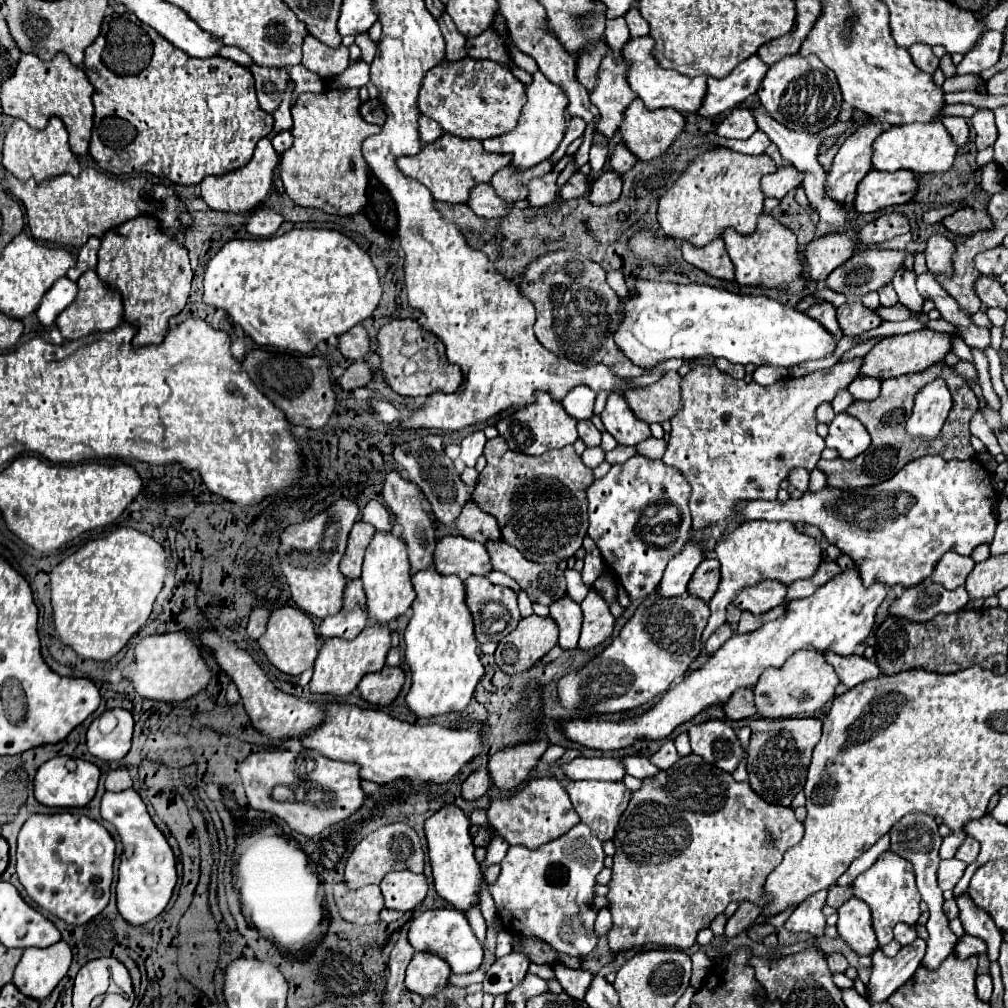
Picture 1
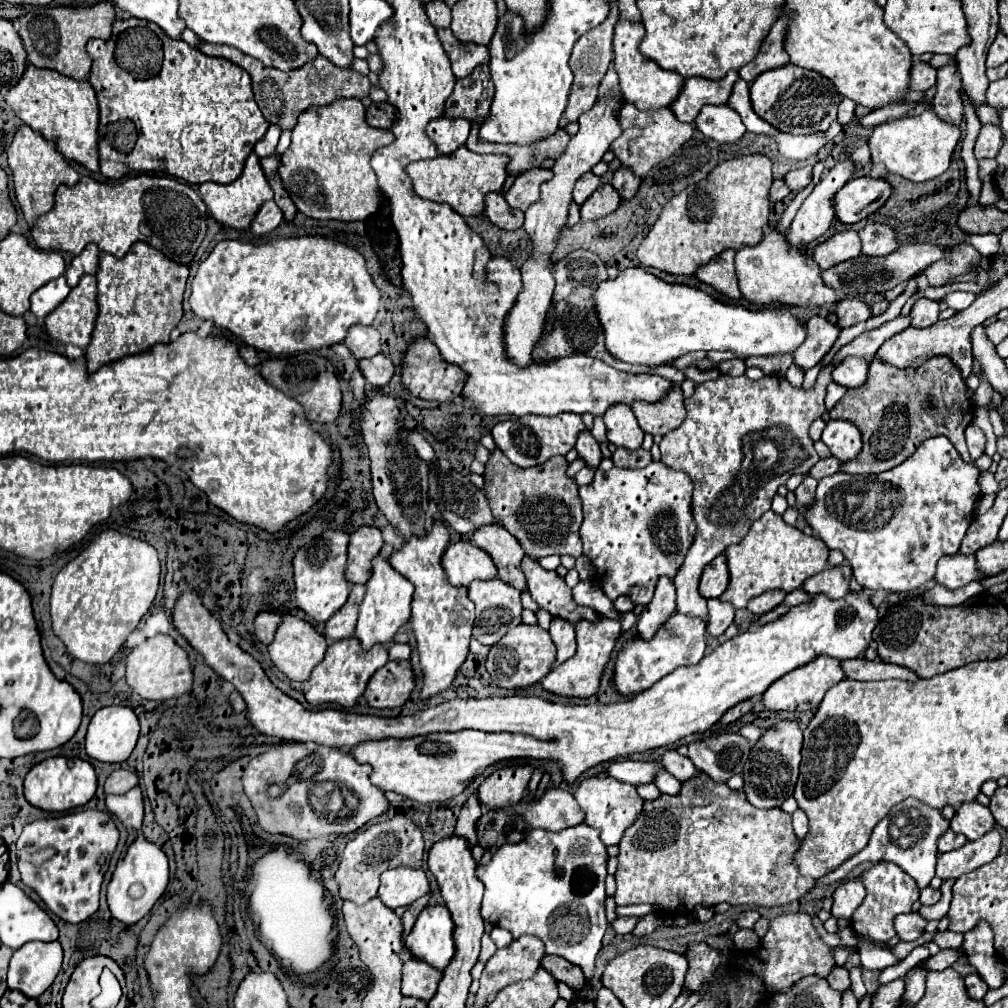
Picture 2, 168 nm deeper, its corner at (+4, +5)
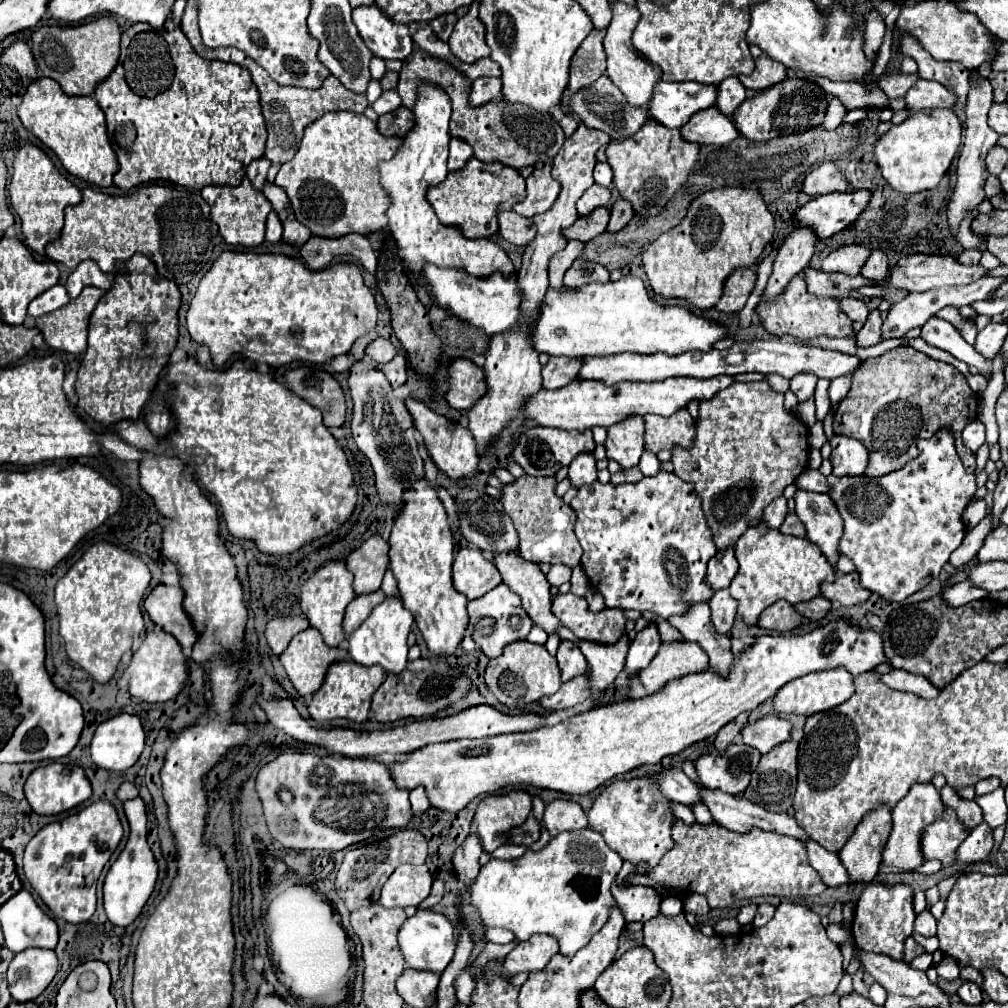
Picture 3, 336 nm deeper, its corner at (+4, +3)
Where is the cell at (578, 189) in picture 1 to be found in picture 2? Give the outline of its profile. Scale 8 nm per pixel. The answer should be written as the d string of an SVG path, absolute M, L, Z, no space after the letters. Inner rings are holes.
M592 172L584 174L584 176L576 182L576 186L574 186L574 202L576 202L578 206L582 206L582 204L588 200L588 196L592 196L592 192L594 192L598 186L600 186L600 178L598 178L598 176L594 176Z

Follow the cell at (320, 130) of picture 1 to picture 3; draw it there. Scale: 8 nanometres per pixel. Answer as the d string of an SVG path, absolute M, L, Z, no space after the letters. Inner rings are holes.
M348 110L328 112L322 118L314 120L308 128L304 128L304 138L300 142L296 156L280 166L280 172L274 182L286 190L296 218L306 228L310 228L314 236L340 238L350 232L370 234L386 228L388 224L388 216L386 216L388 196L378 182L380 180L378 164L382 160L390 160L396 154L400 142L402 140L396 136L382 136L376 130L376 122L368 120L364 114L356 114Z

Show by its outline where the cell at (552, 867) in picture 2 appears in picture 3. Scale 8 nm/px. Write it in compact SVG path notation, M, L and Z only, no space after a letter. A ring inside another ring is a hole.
M590 828L562 832L538 852L526 850L514 860L490 858L470 886L470 904L478 910L484 926L506 928L518 940L536 932L550 934L558 940L558 952L572 958L590 942L592 934L602 930L608 908L616 906L610 884L620 866L622 858L606 846L598 832Z

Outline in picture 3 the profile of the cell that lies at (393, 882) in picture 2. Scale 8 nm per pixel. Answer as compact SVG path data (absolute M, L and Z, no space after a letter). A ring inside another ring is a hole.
M404 864L398 866L396 872L386 880L380 894L380 904L384 908L406 908L406 906L418 906L432 888L432 874L428 872L428 866L412 866Z

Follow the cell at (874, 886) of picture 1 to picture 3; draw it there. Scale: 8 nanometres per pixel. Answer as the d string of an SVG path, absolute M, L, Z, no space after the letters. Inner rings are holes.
M870 882L864 888L854 910L852 934L854 934L856 946L866 952L880 952L900 960L904 950L904 938L912 934L912 922L916 918L912 902L914 902L914 892L908 884Z

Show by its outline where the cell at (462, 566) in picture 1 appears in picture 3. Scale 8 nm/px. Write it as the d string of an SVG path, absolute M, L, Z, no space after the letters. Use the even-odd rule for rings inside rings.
M460 548L452 566L454 588L468 600L480 598L502 582L494 562L484 556L480 548Z

